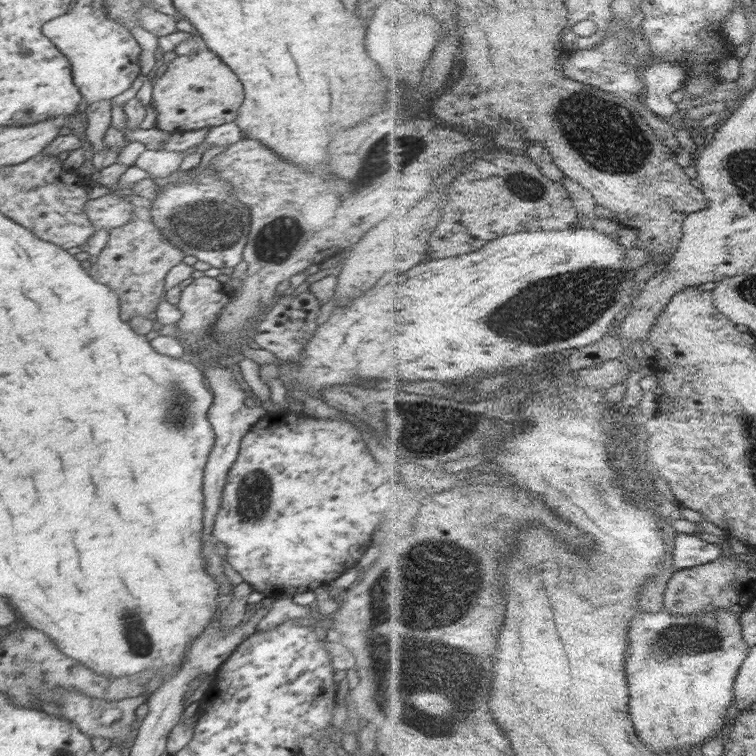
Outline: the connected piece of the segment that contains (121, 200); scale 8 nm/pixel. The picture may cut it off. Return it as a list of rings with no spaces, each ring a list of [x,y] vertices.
[[[115,192],[96,199],[88,199],[83,210],[96,231],[102,228],[108,231],[126,224],[132,216],[134,207],[128,203],[125,196]]]

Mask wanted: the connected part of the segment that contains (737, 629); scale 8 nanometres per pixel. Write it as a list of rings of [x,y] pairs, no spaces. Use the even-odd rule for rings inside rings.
[[[667,608],[657,613],[640,611],[634,622],[631,624],[631,648],[627,658],[627,673],[630,682],[632,682],[632,716],[636,718],[636,728],[640,730],[640,738],[644,738],[644,742],[648,742],[648,746],[652,746],[652,750],[656,750],[658,754],[666,754],[668,750],[684,750],[684,748],[694,748],[694,746],[704,746],[704,742],[712,740],[716,734],[720,734],[726,726],[726,718],[728,718],[728,710],[732,706],[732,702],[736,699],[736,686],[738,685],[739,672],[743,668],[743,664],[751,653],[751,646],[747,642],[744,634],[743,619],[739,615],[742,609],[722,608],[717,612],[701,612],[701,614],[690,614],[676,616]]]

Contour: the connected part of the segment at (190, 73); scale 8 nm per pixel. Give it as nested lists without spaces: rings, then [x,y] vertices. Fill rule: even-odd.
[[[205,47],[187,55],[178,55],[162,76],[156,77],[153,73],[151,71],[149,76],[153,86],[151,102],[158,113],[156,128],[166,132],[198,130],[232,122],[245,97],[236,74],[217,54]]]

